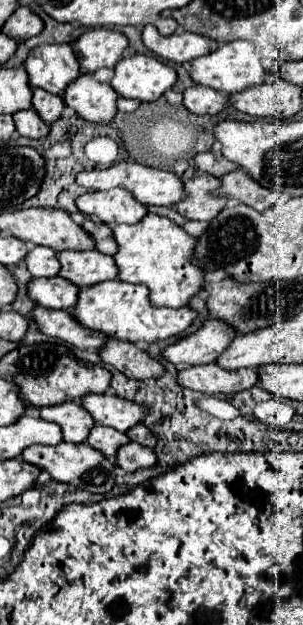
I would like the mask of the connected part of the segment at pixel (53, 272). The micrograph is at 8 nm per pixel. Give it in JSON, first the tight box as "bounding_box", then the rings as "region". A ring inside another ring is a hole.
{"bounding_box":[25,246,59,276],"region":[[[33,246],[27,256],[25,256],[25,264],[27,270],[31,272],[31,276],[57,276],[59,272],[59,262],[57,262],[57,254],[51,248],[43,248],[43,246]]]}

